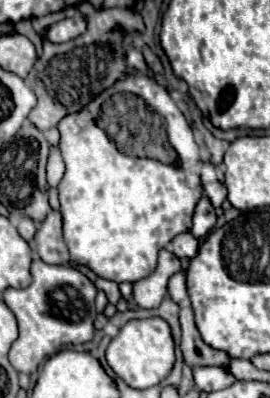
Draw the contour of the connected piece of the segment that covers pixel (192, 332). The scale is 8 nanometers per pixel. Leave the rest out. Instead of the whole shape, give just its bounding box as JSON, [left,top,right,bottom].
[180,300,230,368]

